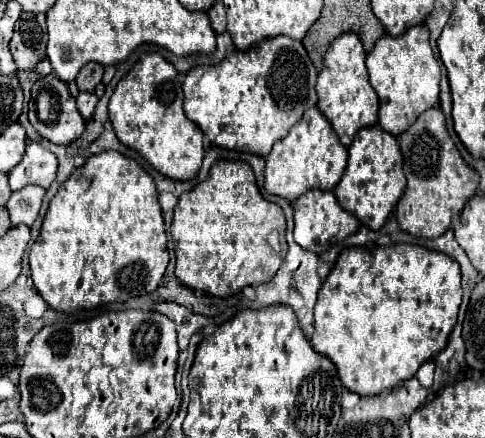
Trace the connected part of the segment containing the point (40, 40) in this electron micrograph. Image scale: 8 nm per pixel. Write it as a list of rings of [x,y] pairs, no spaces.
[[[23,13],[15,23],[15,35],[11,39],[11,53],[15,57],[17,69],[35,69],[35,65],[45,59],[47,27],[45,13]]]

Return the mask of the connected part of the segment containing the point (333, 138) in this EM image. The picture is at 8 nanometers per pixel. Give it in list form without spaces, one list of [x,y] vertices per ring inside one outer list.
[[[311,107],[303,119],[289,131],[289,135],[273,145],[273,151],[265,159],[265,189],[269,195],[279,195],[289,203],[297,201],[299,195],[321,189],[333,191],[347,165],[347,149],[339,143],[333,127],[325,115]]]

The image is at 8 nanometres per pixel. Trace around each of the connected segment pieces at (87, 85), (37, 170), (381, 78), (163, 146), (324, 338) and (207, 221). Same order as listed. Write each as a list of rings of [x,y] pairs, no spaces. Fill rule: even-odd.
[[[87,63],[83,65],[83,69],[79,71],[75,83],[79,87],[79,91],[95,91],[95,87],[101,83],[101,77],[103,77],[103,65],[97,65],[97,63]]]
[[[29,143],[21,163],[9,173],[9,187],[13,191],[23,189],[25,185],[49,187],[57,175],[57,161],[49,149],[43,149],[39,143]]]
[[[415,25],[399,37],[383,35],[367,55],[367,73],[379,97],[379,125],[387,129],[387,133],[395,133],[395,137],[407,131],[421,113],[435,107],[439,101],[441,69],[429,45],[425,25]]]
[[[143,55],[117,83],[109,101],[109,119],[119,141],[141,153],[163,177],[189,181],[199,173],[205,153],[205,137],[203,131],[185,117],[181,77],[161,55]]]
[[[391,243],[373,249],[343,249],[319,289],[319,299],[315,303],[315,333],[311,337],[313,349],[335,363],[339,379],[349,391],[361,397],[379,395],[385,389],[393,389],[399,381],[415,377],[421,363],[435,359],[447,347],[449,335],[457,323],[461,295],[459,265],[443,253],[409,243]]]
[[[217,161],[203,183],[199,183],[195,189],[179,197],[175,217],[171,223],[171,239],[175,243],[175,255],[177,255],[177,267],[175,267],[177,279],[185,287],[201,289],[215,297],[229,297],[239,293],[247,285],[259,285],[269,281],[281,267],[287,253],[283,211],[261,197],[253,169],[243,161]],[[273,233],[281,241],[279,253],[267,241],[269,235]]]

